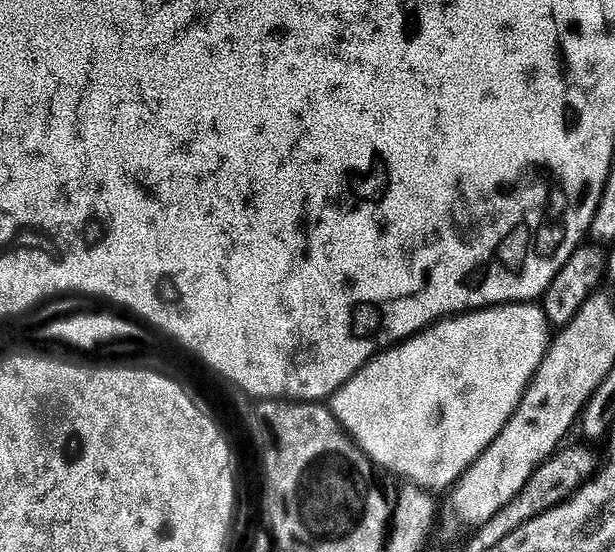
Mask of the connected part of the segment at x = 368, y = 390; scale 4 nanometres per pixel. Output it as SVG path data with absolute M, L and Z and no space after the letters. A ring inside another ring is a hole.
M499 304L447 317L407 337L387 354L382 352L371 358L342 385L344 396L360 396L360 404L348 412L352 418L348 418L342 428L351 438L368 436L374 428L390 430L390 458L385 464L391 475L411 478L414 484L431 491L453 487L518 409L551 341L552 326L538 304Z

